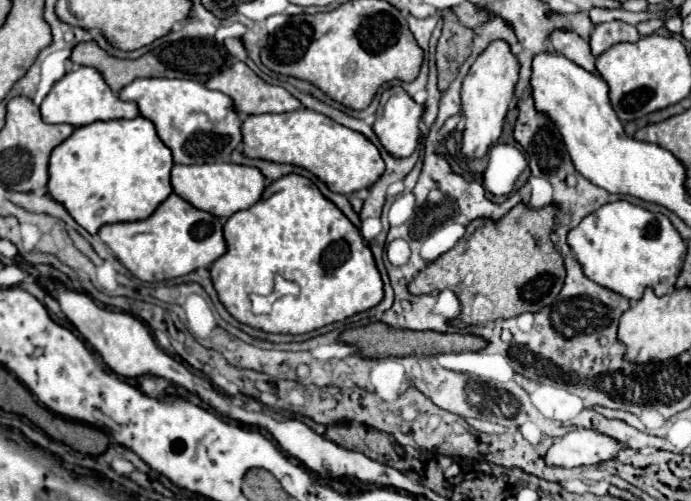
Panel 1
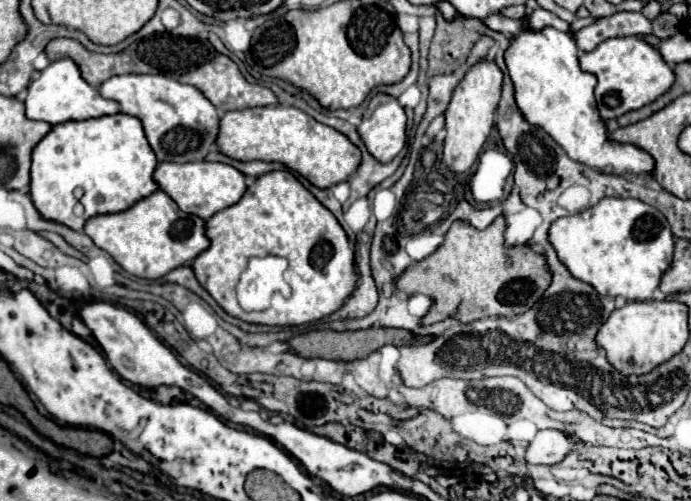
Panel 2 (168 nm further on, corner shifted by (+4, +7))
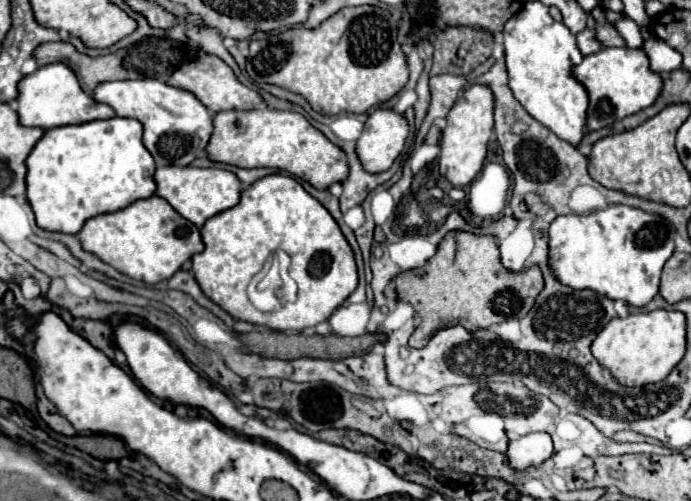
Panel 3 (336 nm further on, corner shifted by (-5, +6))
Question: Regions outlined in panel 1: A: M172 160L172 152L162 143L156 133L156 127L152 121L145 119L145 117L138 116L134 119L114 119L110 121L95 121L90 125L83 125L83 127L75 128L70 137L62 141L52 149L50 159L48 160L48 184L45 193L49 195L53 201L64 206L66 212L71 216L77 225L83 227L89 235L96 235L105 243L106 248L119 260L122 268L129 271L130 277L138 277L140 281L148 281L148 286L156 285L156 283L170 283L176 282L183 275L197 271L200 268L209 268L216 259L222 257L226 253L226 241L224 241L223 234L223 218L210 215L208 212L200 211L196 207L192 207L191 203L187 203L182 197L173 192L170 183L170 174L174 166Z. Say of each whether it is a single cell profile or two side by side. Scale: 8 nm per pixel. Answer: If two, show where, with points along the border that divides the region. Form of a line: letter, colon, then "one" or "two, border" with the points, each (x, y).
A: two, border (172, 191), (145, 218), (106, 223), (97, 233)

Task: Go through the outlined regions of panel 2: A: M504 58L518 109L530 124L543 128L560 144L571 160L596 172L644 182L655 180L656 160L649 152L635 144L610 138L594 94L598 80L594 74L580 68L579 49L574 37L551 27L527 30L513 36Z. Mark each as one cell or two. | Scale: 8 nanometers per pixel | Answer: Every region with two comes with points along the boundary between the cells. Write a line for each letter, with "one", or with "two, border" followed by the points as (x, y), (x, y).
A: one

